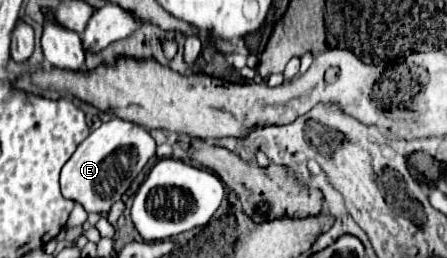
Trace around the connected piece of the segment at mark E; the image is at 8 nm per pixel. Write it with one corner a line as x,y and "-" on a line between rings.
112,117
110,121
94,129
80,143
74,155
62,167
62,173
60,173
62,195
66,199
72,199
84,205
88,213
108,213
110,207
116,201
120,201
122,195
128,191
134,177
154,157
154,151
156,151
156,141
148,133
148,129
132,121

